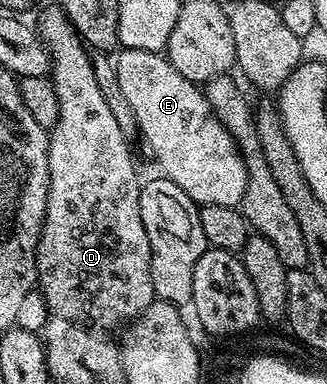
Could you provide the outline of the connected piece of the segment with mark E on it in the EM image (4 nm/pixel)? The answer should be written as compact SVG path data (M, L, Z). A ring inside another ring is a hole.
M126 47L115 56L114 62L118 85L122 85L122 93L126 93L126 101L130 101L130 109L140 126L139 138L148 142L153 157L164 170L161 172L197 205L239 208L246 191L248 170L235 141L222 125L222 121L218 121L203 90L197 84L186 81L186 77L182 77L182 73L178 73L178 69L170 65L168 58L158 51Z

